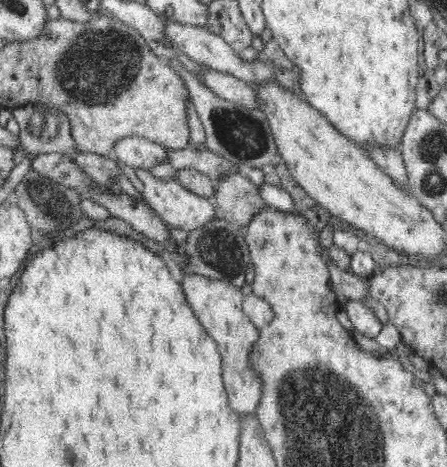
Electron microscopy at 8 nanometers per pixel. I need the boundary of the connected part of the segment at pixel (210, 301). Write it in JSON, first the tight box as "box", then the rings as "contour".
{"box":[180,274,262,415],"contour":[[[183,274],[180,285],[188,307],[196,315],[196,319],[209,337],[216,341],[222,361],[222,380],[231,409],[240,415],[255,414],[256,405],[262,394],[262,381],[250,369],[250,364],[247,364],[247,353],[250,352],[254,341],[259,339],[259,330],[243,313],[244,295],[241,287],[227,279],[219,280],[199,274]]]}

